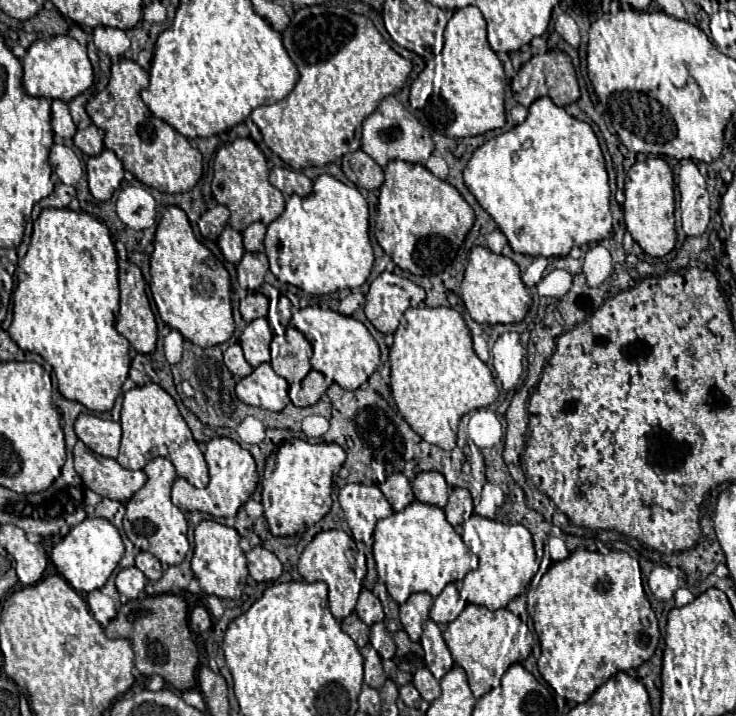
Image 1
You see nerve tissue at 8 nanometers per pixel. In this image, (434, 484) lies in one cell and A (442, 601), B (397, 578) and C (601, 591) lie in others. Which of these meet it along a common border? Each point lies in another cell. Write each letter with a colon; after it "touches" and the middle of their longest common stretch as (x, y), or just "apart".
A: apart
B: touches (429, 503)
C: apart

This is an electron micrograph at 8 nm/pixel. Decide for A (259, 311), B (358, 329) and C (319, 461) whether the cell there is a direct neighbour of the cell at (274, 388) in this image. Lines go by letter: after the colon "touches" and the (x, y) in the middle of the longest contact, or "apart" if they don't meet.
A: apart
B: apart
C: apart

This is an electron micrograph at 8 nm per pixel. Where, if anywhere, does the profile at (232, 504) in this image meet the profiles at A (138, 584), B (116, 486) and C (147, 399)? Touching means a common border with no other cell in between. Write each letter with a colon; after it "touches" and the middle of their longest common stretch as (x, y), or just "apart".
A: apart
B: apart
C: touches (208, 473)

